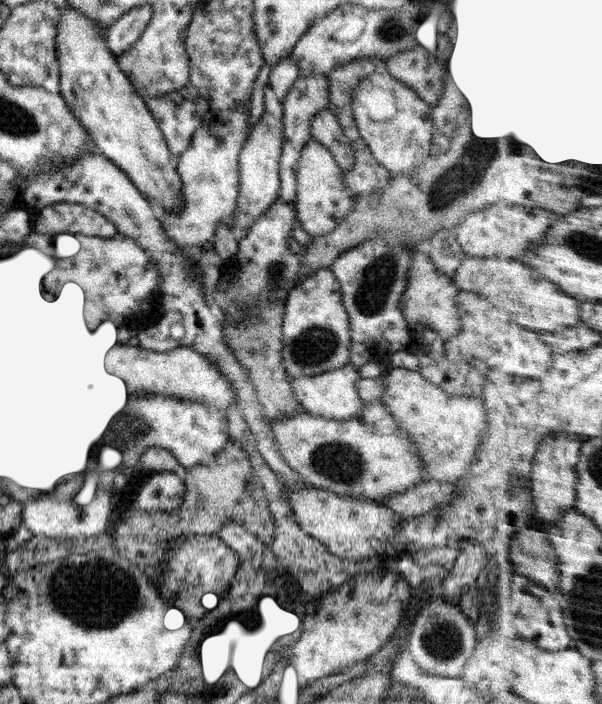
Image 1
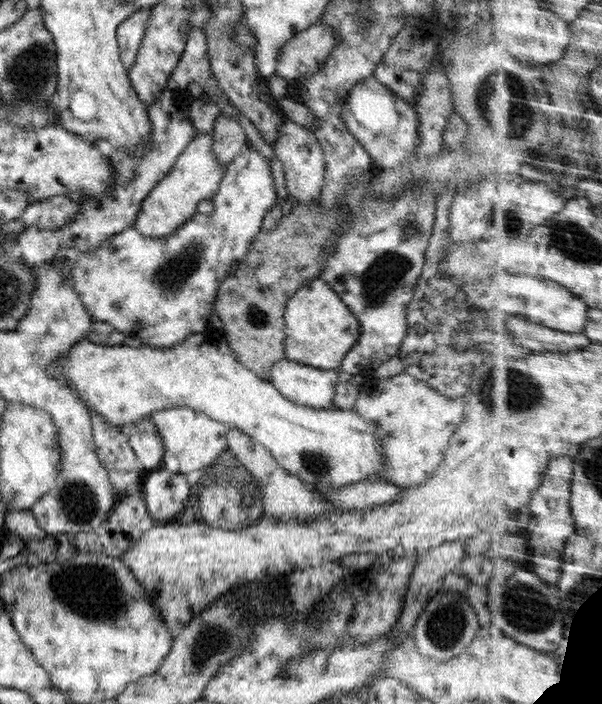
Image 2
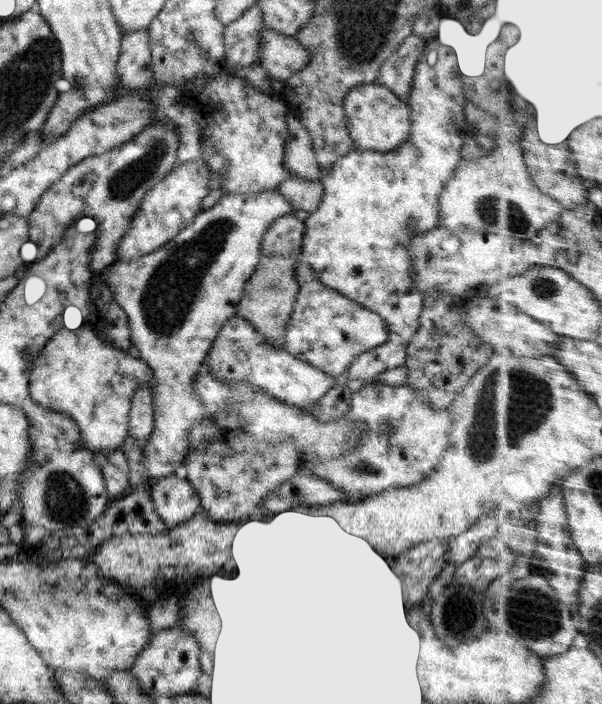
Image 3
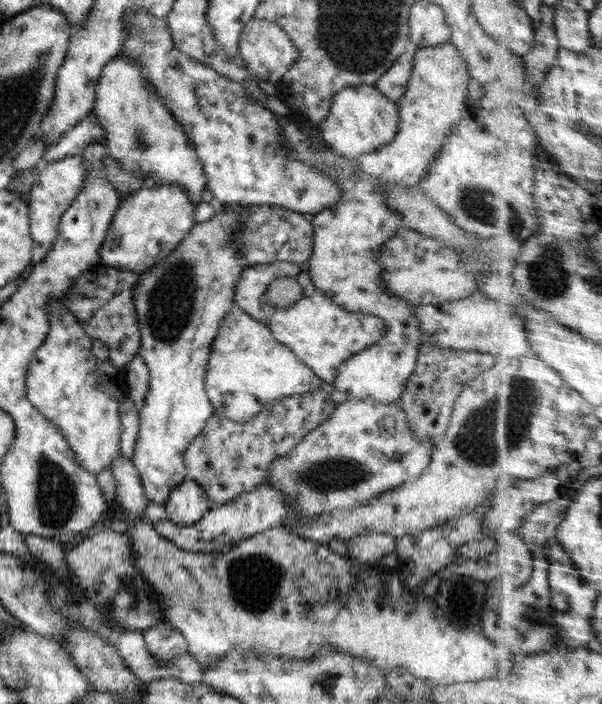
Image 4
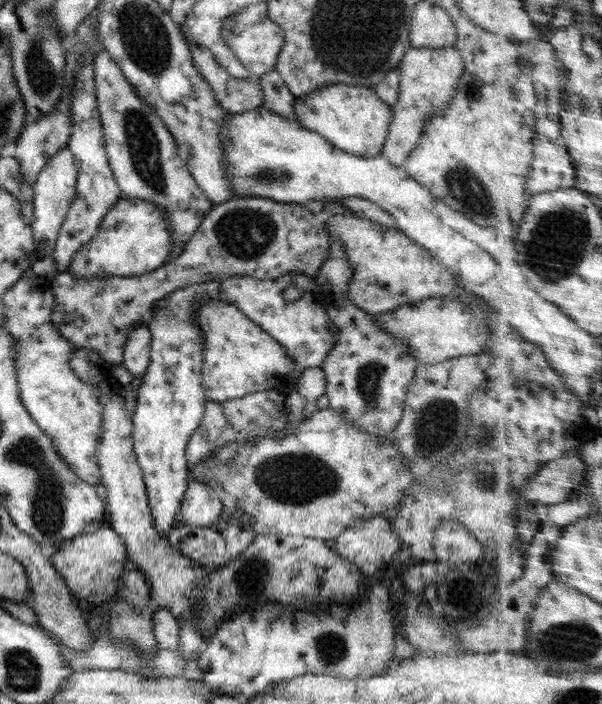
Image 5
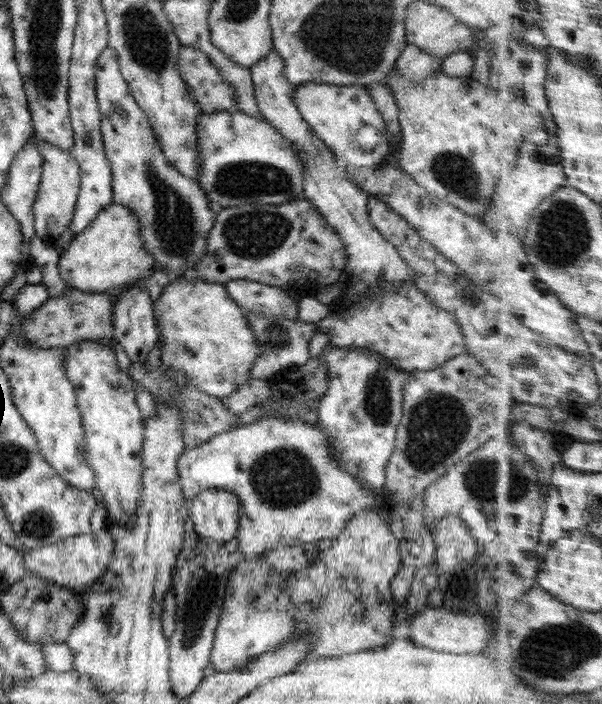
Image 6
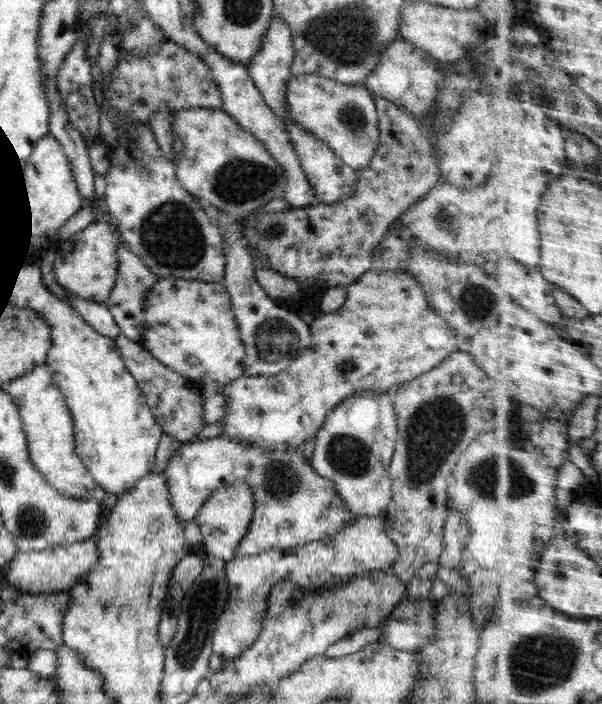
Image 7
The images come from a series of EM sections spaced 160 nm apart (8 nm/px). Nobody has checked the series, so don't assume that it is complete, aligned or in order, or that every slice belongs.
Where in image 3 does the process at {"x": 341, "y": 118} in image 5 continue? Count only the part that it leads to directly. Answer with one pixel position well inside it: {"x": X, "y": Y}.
{"x": 370, "y": 132}

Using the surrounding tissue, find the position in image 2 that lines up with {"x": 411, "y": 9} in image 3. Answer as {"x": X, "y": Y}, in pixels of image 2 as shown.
{"x": 408, "y": 9}

